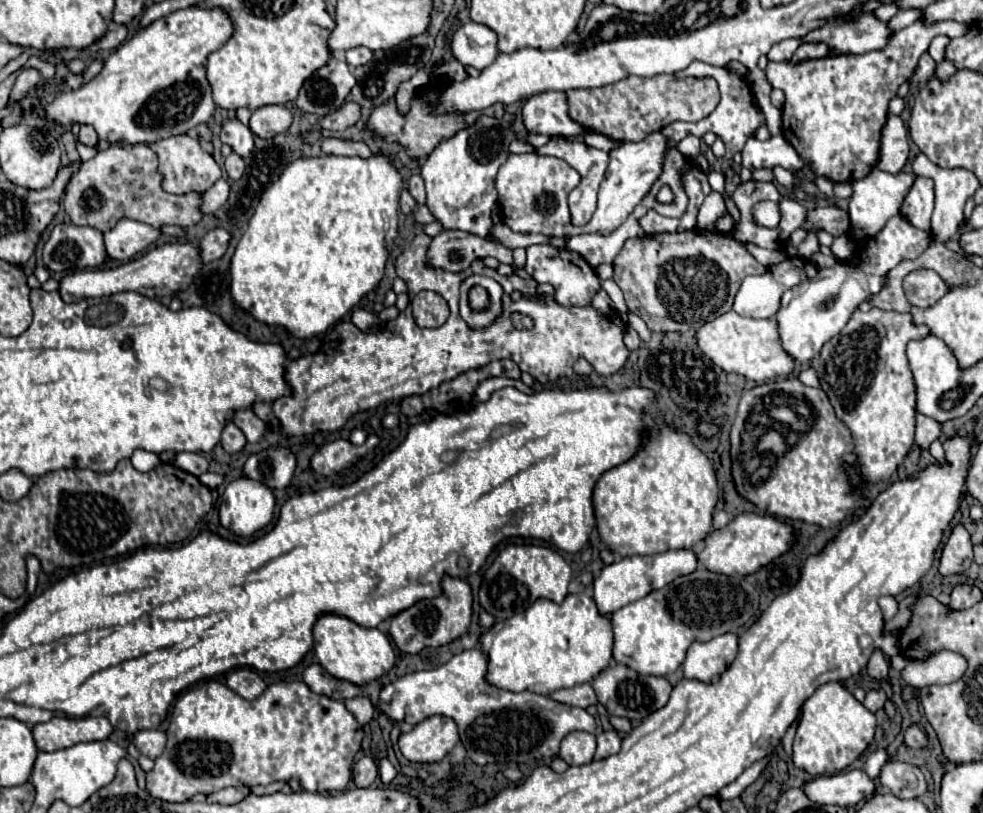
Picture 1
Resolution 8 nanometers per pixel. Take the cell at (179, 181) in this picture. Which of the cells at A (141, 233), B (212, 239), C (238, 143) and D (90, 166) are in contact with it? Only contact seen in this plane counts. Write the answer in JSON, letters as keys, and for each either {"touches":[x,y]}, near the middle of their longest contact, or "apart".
{"A":"apart","B":"apart","C":"apart","D":{"touches":[160,182]}}

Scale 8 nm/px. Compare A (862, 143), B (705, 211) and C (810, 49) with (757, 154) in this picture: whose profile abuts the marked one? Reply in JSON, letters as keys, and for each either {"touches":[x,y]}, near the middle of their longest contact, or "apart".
{"A":{"touches":[793,147]},"B":"apart","C":"apart"}

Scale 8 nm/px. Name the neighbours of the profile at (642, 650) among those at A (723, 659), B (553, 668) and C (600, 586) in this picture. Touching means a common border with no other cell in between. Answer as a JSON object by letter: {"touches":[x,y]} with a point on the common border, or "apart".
{"A":{"touches":[704,642]},"B":{"touches":[613,637]},"C":{"touches":[655,589]}}

